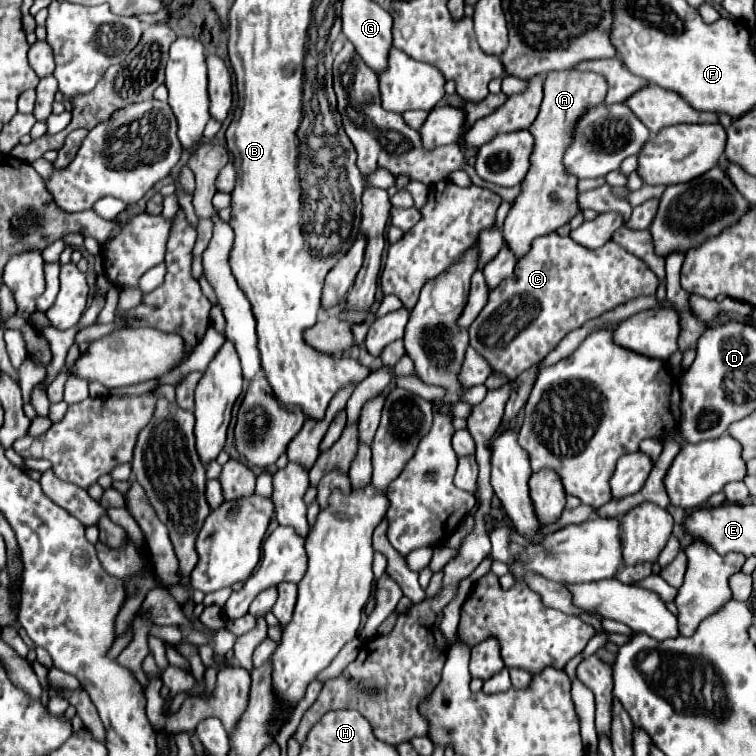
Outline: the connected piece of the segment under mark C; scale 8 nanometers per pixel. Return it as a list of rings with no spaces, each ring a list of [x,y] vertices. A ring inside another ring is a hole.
[[[552,231],[548,235],[542,235],[540,239],[534,239],[528,255],[518,259],[514,275],[504,279],[500,287],[490,291],[486,307],[468,329],[470,345],[484,359],[488,359],[496,373],[504,371],[504,375],[512,381],[528,367],[540,363],[568,331],[584,325],[594,317],[600,317],[602,313],[614,309],[620,303],[626,303],[628,299],[634,299],[638,295],[654,295],[656,289],[658,277],[648,269],[642,259],[628,253],[620,245],[608,241],[600,249],[586,249],[570,237],[560,237],[556,231]]]

